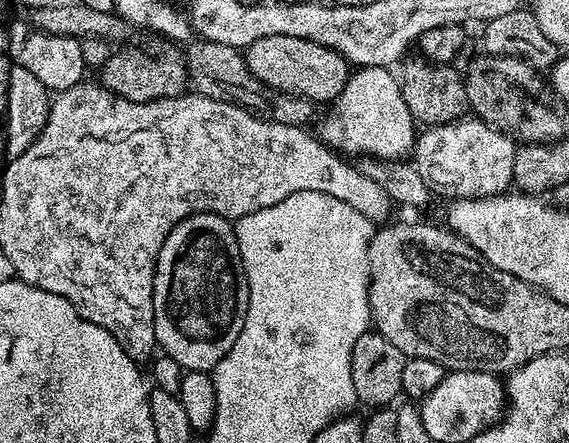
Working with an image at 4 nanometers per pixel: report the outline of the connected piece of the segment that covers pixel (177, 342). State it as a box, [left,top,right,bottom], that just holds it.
[153,214,249,371]

